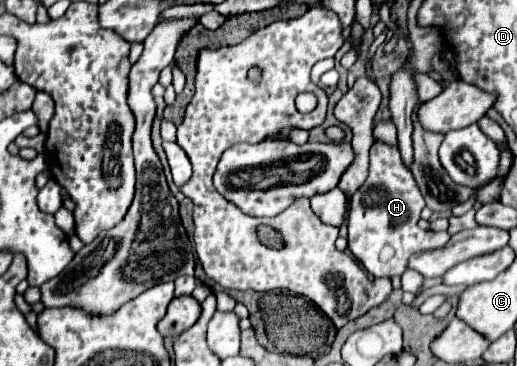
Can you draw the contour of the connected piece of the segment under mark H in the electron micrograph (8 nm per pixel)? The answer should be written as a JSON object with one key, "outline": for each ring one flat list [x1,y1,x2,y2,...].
{"outline":[[381,142,371,146,371,166,365,184,351,196,349,212,349,250,375,278,401,276,407,268,411,254,441,248,447,242,437,242,437,234,421,230,417,226,419,214,425,208,425,200,419,186,401,162,399,150]]}

